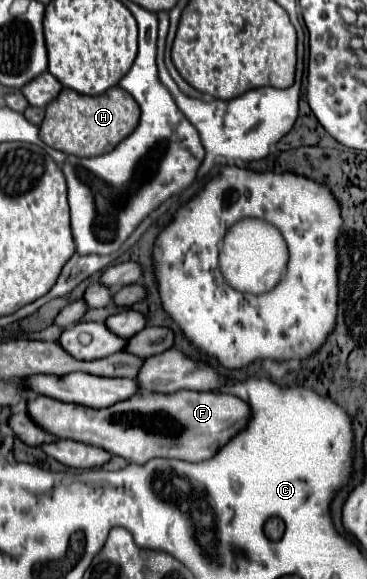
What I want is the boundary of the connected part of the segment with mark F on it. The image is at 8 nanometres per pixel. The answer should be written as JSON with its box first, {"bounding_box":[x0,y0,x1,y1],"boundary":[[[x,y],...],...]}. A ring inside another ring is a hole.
{"bounding_box":[27,390,249,464],"boundary":[[[179,390],[175,394],[135,394],[109,408],[95,410],[79,404],[65,404],[49,396],[27,400],[27,414],[45,432],[57,438],[71,438],[99,446],[125,460],[145,464],[151,458],[179,458],[201,462],[225,446],[249,420],[249,406],[231,394]]]}

